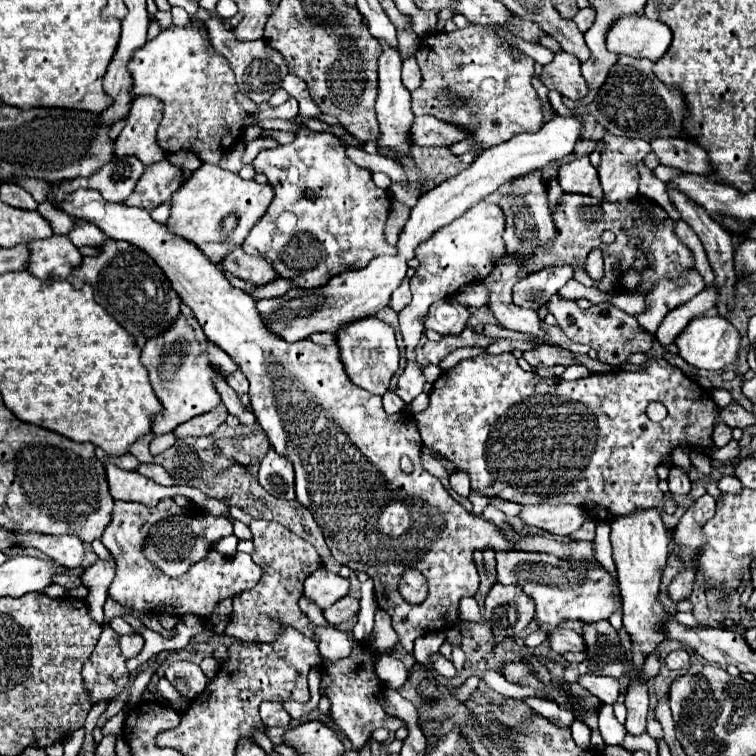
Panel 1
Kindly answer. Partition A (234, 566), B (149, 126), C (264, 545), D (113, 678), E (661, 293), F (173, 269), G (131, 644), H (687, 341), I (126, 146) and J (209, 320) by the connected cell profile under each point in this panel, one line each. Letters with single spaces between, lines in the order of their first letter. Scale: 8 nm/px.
A
B I
C
D
E
F J
G
H

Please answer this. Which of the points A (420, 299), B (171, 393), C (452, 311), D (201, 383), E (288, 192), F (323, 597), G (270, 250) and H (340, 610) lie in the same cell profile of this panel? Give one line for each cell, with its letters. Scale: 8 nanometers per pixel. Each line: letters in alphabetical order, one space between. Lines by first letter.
A
B D
C
E G
F
H

